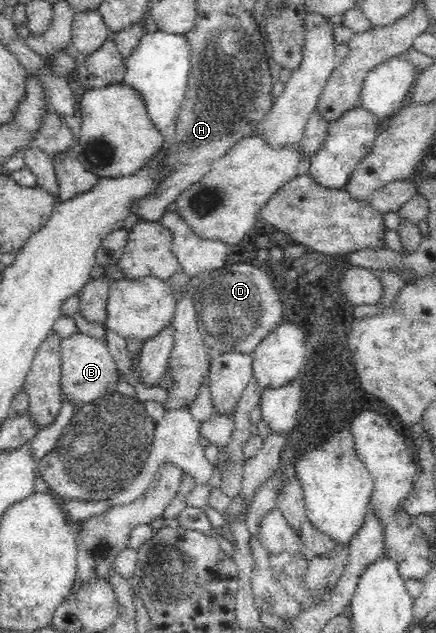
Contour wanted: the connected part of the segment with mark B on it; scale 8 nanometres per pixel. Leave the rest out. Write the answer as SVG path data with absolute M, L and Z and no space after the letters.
M76 331L62 338L60 351L62 358L60 385L63 398L67 397L78 407L116 390L117 378L120 373L113 356L107 349L106 341L91 336L89 333Z

